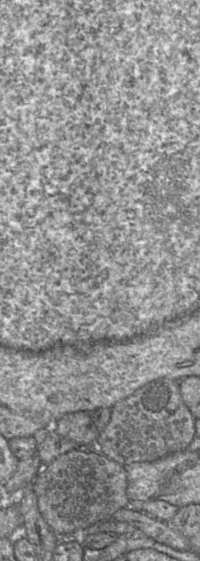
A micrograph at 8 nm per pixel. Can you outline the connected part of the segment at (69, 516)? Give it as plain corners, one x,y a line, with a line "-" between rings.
91,448
73,449
60,455
41,468
31,485
42,517
60,539
111,520
115,512
130,503
125,467

